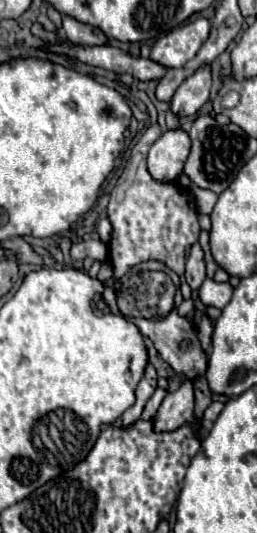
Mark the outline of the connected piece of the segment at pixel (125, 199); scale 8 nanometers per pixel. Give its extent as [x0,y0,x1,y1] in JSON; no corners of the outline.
[108,126,198,279]

